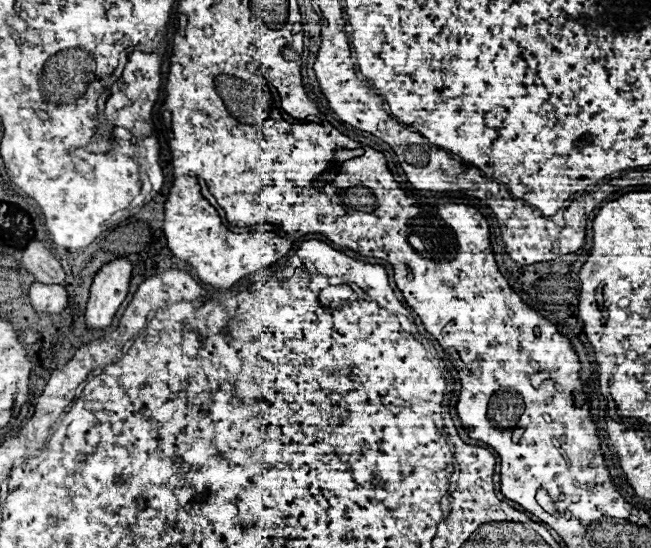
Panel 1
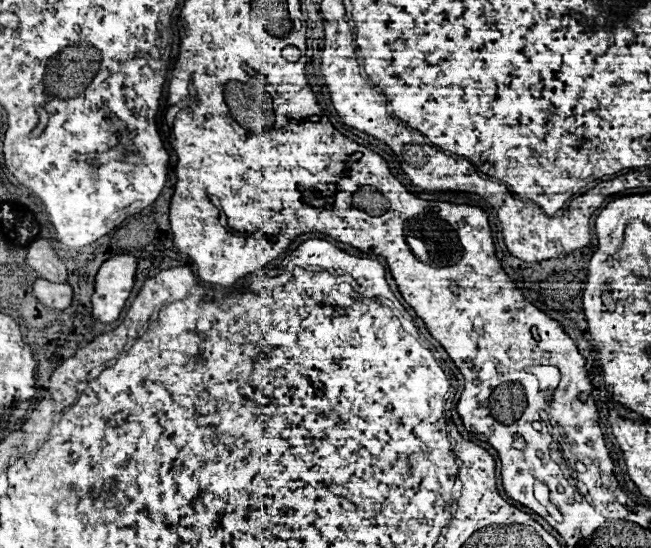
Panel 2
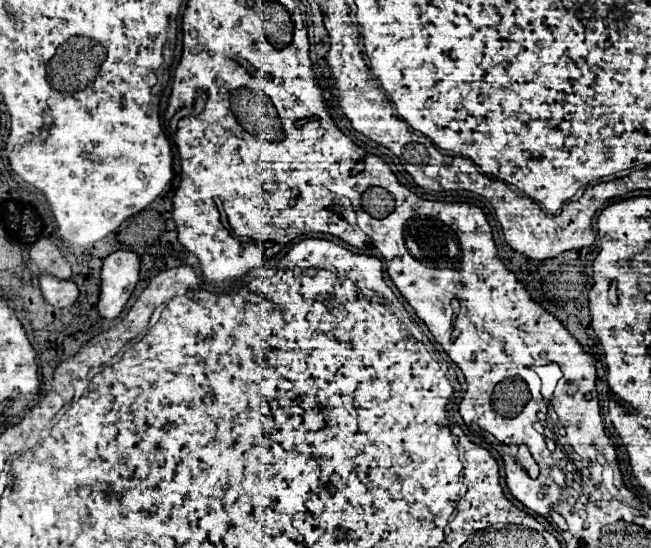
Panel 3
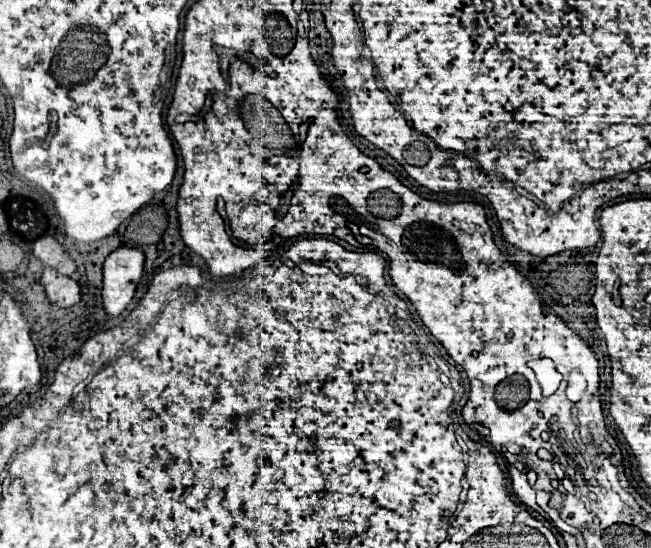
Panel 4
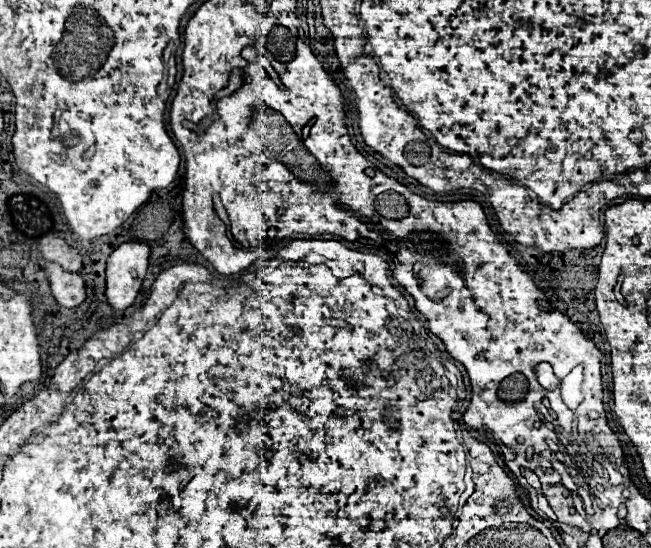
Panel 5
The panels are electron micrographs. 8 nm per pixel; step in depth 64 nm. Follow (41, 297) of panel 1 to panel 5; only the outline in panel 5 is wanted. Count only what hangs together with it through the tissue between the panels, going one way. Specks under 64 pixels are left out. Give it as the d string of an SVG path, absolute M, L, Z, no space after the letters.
M58 264L46 266L46 278L50 282L50 290L54 300L64 308L74 308L86 298L84 280L78 274L64 272Z

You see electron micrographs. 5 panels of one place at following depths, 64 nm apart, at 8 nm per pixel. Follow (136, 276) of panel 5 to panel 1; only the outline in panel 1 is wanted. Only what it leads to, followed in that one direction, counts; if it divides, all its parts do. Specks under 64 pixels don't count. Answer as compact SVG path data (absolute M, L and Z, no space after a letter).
M114 260L104 264L92 282L90 300L86 306L86 326L90 330L102 330L112 324L118 306L128 294L128 282L132 264L128 260Z

